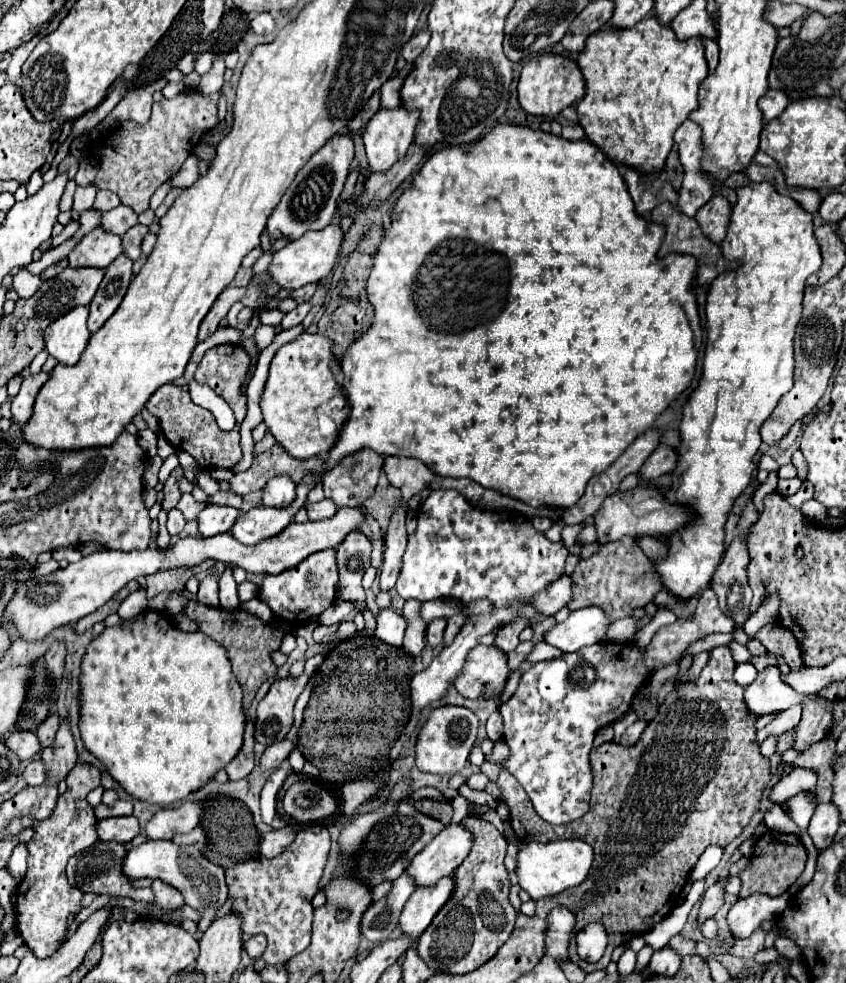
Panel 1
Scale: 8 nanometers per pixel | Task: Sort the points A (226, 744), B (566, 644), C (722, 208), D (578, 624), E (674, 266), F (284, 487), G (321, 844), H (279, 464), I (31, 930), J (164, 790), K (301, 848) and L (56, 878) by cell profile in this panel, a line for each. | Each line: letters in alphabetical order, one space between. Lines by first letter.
A J
B D
C
E
F
G K
H
I L

